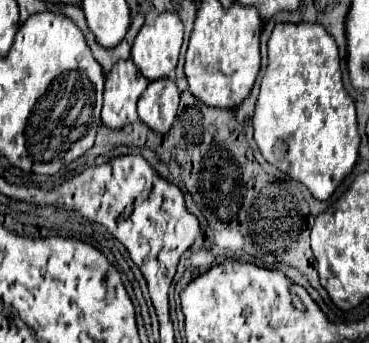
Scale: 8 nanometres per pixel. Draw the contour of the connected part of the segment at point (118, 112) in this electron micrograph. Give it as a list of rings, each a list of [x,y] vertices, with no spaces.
[[[119,60],[105,78],[105,100],[101,120],[107,128],[123,128],[137,122],[137,102],[149,80],[133,60]]]

